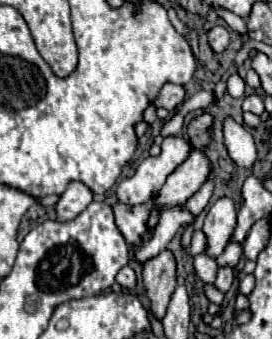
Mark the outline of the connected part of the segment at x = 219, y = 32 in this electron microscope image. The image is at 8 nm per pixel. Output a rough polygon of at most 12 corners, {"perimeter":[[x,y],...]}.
{"perimeter":[[215,25],[209,31],[209,43],[215,53],[229,45],[227,27]]}

